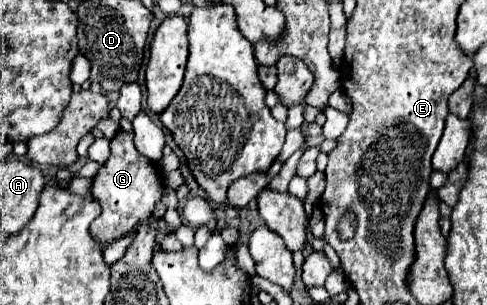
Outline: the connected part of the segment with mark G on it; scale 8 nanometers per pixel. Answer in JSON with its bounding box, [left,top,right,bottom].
[91,131,163,243]

